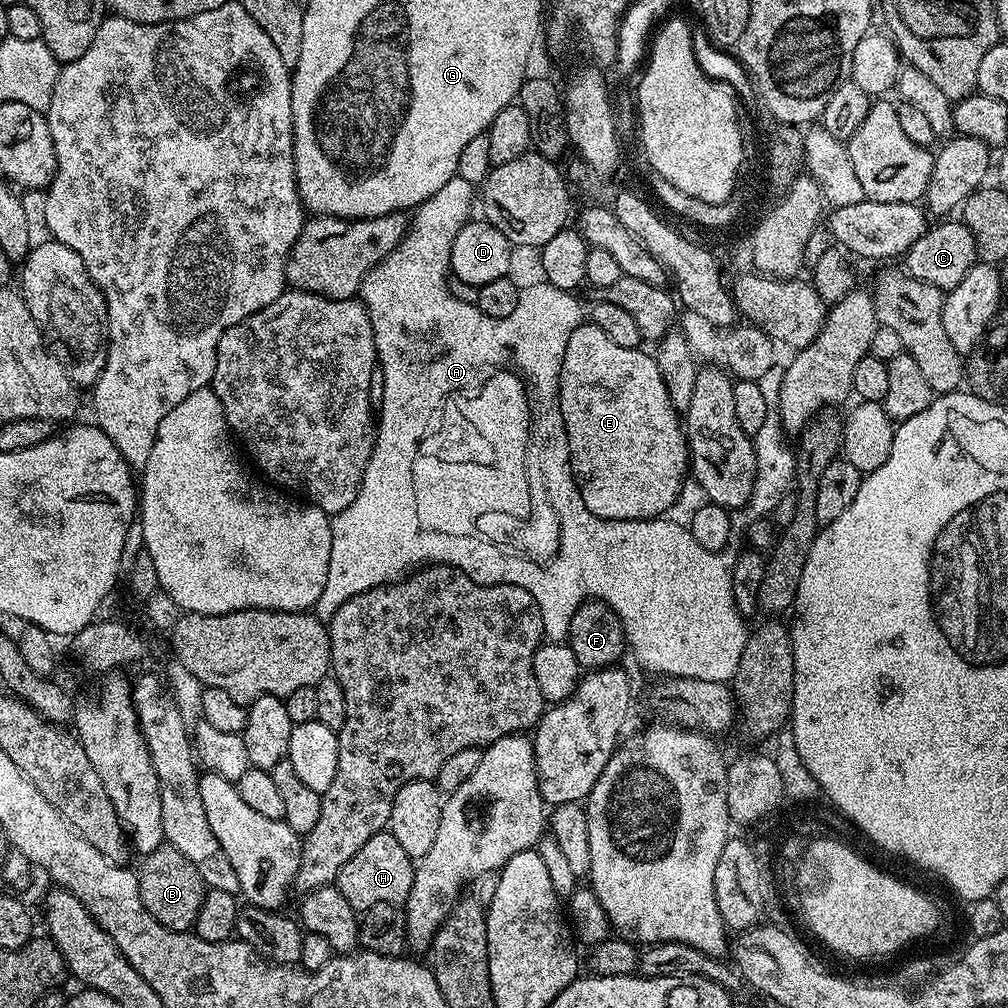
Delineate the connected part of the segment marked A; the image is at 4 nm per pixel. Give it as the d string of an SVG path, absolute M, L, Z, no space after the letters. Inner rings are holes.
M452 176L450 182L446 182L446 186L442 186L442 190L438 190L438 194L434 194L426 202L422 202L419 208L415 209L410 216L410 227L405 231L403 240L397 244L396 249L390 253L382 262L378 262L364 276L364 281L360 283L359 299L364 305L364 309L368 312L368 317L372 323L372 333L374 334L374 346L376 347L376 358L378 365L383 371L383 397L382 404L378 409L378 421L376 429L376 445L372 447L372 457L364 471L364 477L360 483L358 494L354 498L354 502L350 502L350 506L346 506L346 510L335 513L331 517L332 521L332 541L330 542L330 570L326 570L326 586L322 586L322 594L316 603L314 614L320 620L325 622L331 620L333 614L338 610L338 606L342 606L350 598L354 598L363 592L369 592L375 588L380 588L383 584L394 584L398 580L403 580L417 566L449 564L451 568L457 568L459 572L465 572L472 580L478 580L481 584L519 584L522 590L526 590L534 598L534 602L538 606L538 610L542 614L542 626L544 627L545 637L552 642L564 642L568 639L568 627L570 626L570 618L576 613L576 607L585 599L585 597L593 600L600 600L610 610L616 612L616 616L620 620L620 625L624 628L624 639L627 647L630 649L630 656L637 660L642 667L648 672L661 672L661 677L671 678L673 676L681 676L682 678L694 678L702 682L718 682L719 684L728 684L736 675L738 662L742 658L742 650L744 644L748 641L749 633L744 632L745 621L742 619L739 610L734 602L734 590L732 589L732 566L734 563L733 553L725 550L723 552L711 552L706 550L706 546L698 546L698 542L692 536L691 527L675 524L669 518L657 518L654 520L620 520L620 528L604 528L604 532L600 532L600 536L592 536L592 532L588 532L588 536L580 536L580 544L584 544L584 548L588 548L588 552L584 552L584 556L588 556L588 560L592 560L592 548L596 548L596 568L600 568L600 572L592 572L592 576L596 576L596 580L592 580L592 576L588 576L588 580L584 580L584 576L577 574L576 576L564 576L564 584L560 584L560 580L556 580L556 588L564 588L564 592L556 592L556 588L552 588L552 584L548 584L548 580L543 580L543 576L548 576L545 561L539 559L534 564L534 572L520 577L522 568L518 563L528 564L531 562L534 549L530 546L519 546L514 544L500 543L499 535L527 535L529 531L527 524L532 524L532 512L536 512L536 508L532 508L532 487L529 483L530 466L542 458L546 454L546 450L569 450L569 442L566 438L565 423L562 422L562 414L560 413L560 376L562 370L562 358L566 354L566 345L570 342L570 334L576 328L578 317L576 317L576 296L566 290L558 290L558 286L543 282L529 288L521 288L520 301L514 312L504 318L504 324L492 324L492 318L486 314L482 314L482 310L476 307L471 299L459 300L458 297L452 296L452 292L448 289L448 280L450 281L450 250L454 246L454 238L458 238L458 230L462 230L462 226L467 224L472 212L472 192L474 185L466 182L466 178L461 176ZM444 405L452 406L454 415L459 416L464 424L470 424L474 429L473 433L483 438L484 441L492 445L492 452L486 452L488 458L488 471L490 472L490 491L496 495L497 501L504 502L508 500L508 504L512 508L504 508L503 505L497 504L492 510L482 510L482 512L474 512L472 516L466 516L466 530L458 530L458 532L446 532L434 526L428 526L422 518L420 518L420 510L416 510L414 500L418 500L418 490L426 486L428 478L432 476L430 468L438 468L438 460L436 458L444 458L444 466L446 468L456 468L456 464L460 462L460 466L476 466L476 443L472 441L472 436L466 434L463 436L464 428L452 416L444 416Z

